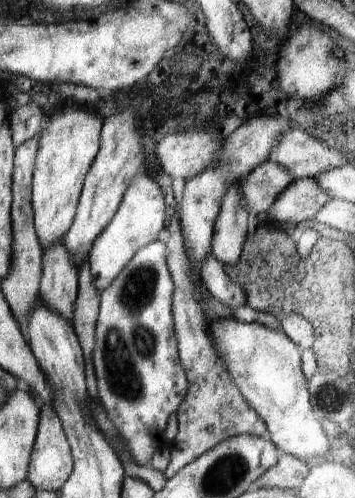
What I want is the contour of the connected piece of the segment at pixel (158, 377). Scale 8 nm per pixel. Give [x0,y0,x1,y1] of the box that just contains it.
[95,239,188,465]

